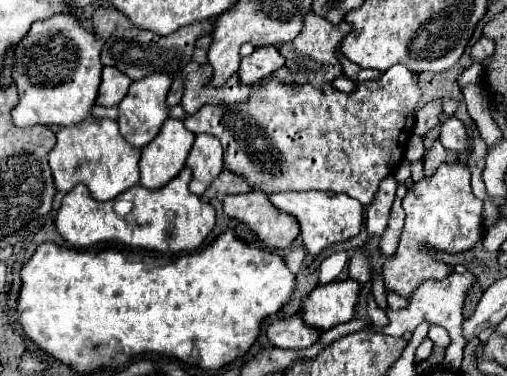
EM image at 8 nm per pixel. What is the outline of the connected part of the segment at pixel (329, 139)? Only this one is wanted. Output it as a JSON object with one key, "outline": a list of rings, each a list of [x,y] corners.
{"outline":[[[403,65],[387,69],[379,79],[359,81],[351,93],[337,91],[329,85],[323,89],[309,83],[285,85],[275,77],[265,77],[259,85],[251,87],[247,101],[231,105],[203,105],[183,123],[195,135],[215,135],[225,149],[225,169],[245,177],[253,189],[265,191],[267,195],[279,191],[319,189],[345,193],[359,199],[359,203],[369,205],[379,189],[379,183],[397,171],[403,161],[405,143],[413,133],[415,111],[421,97],[423,93],[417,85],[417,75]]]}

